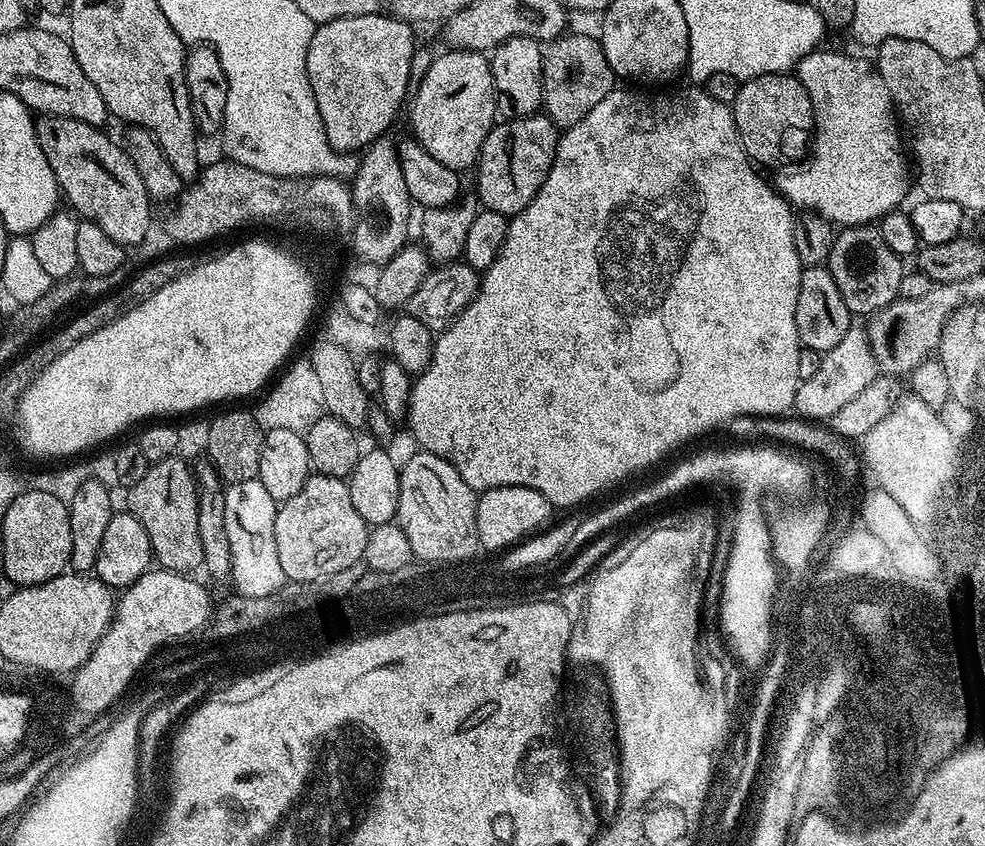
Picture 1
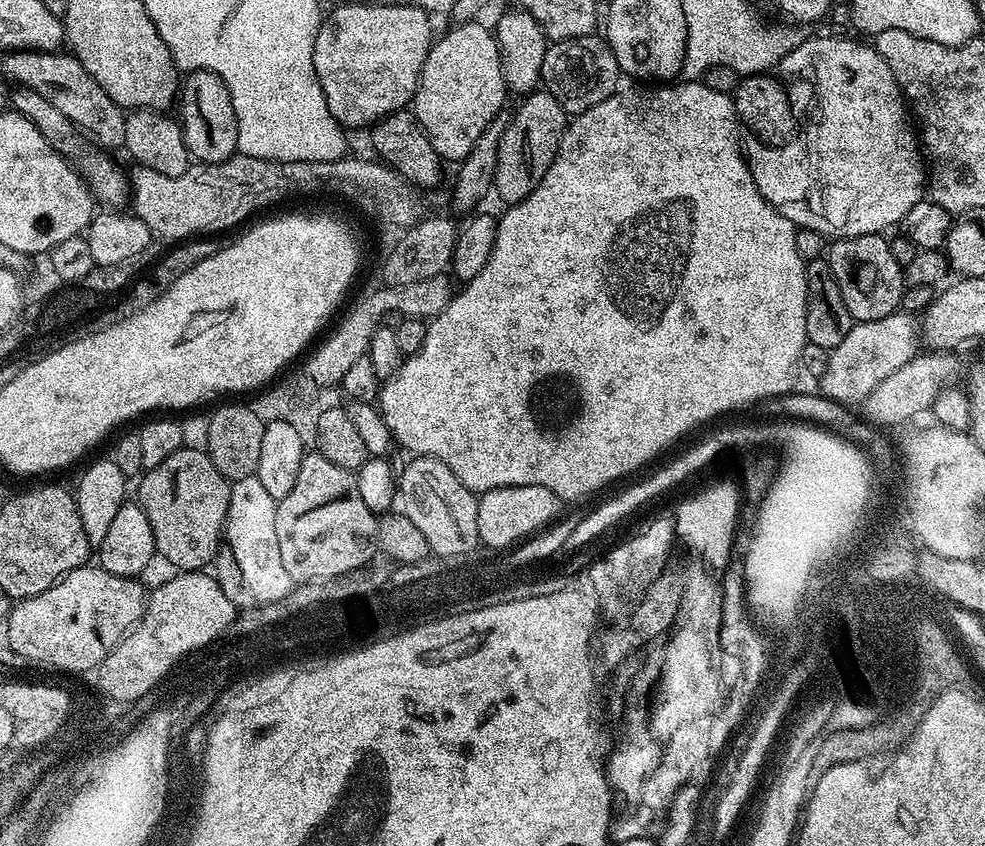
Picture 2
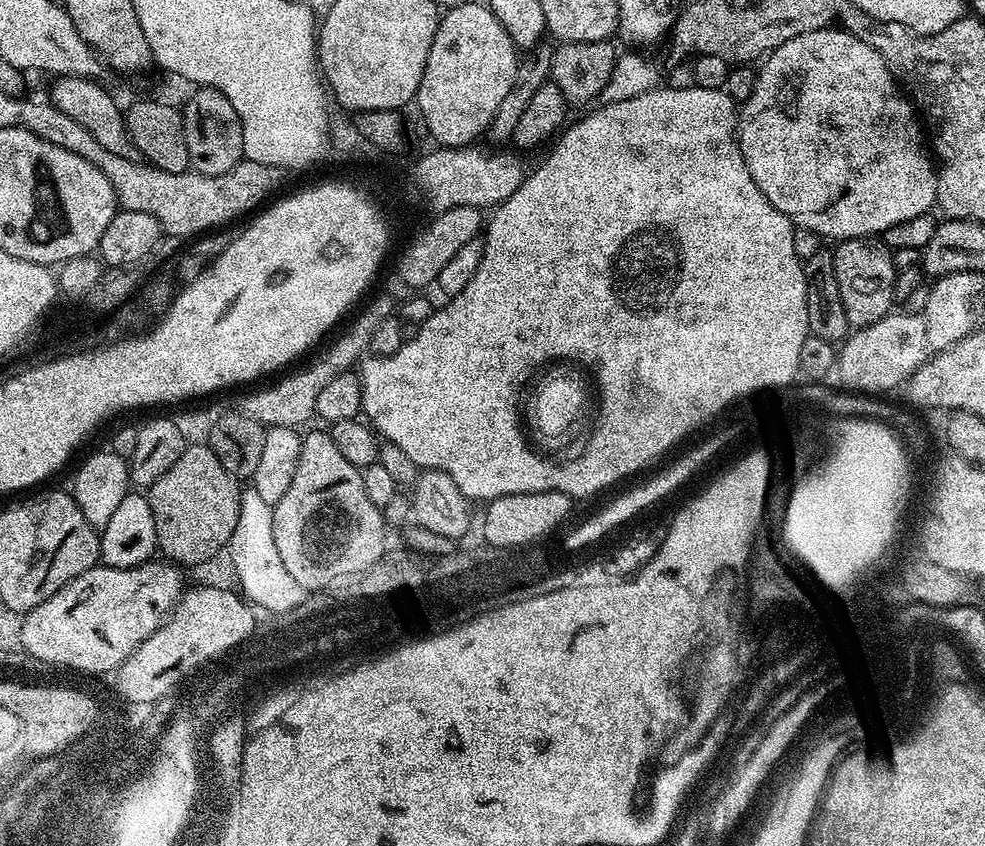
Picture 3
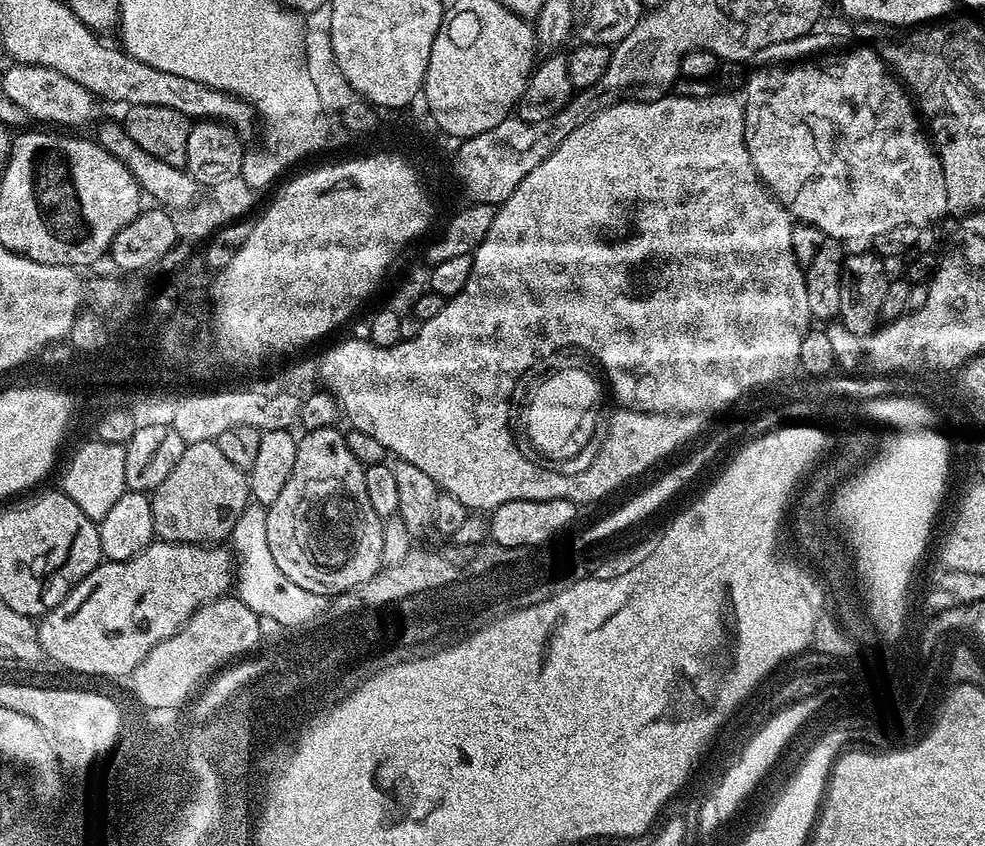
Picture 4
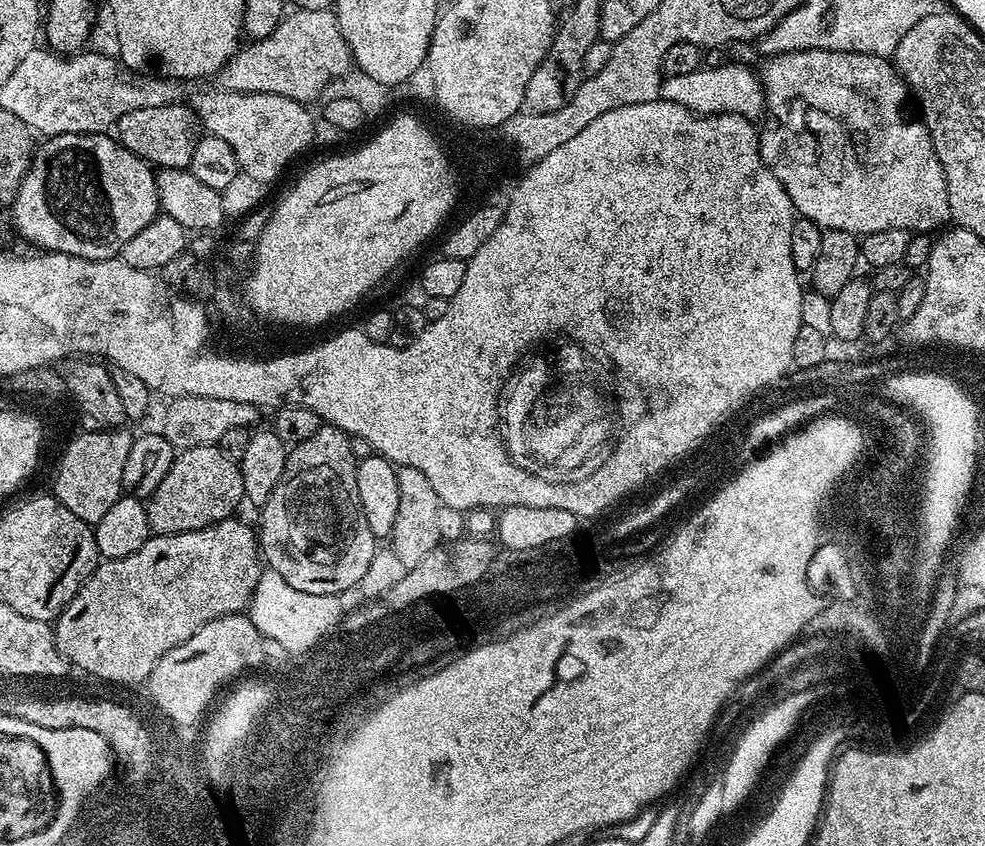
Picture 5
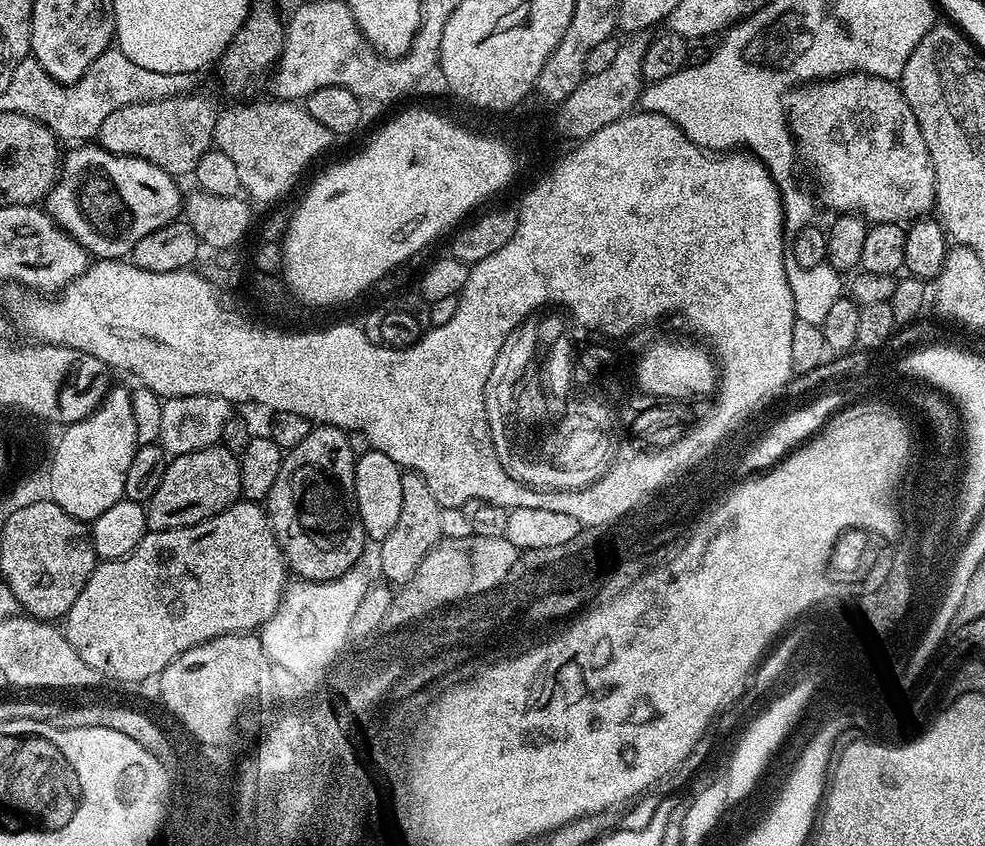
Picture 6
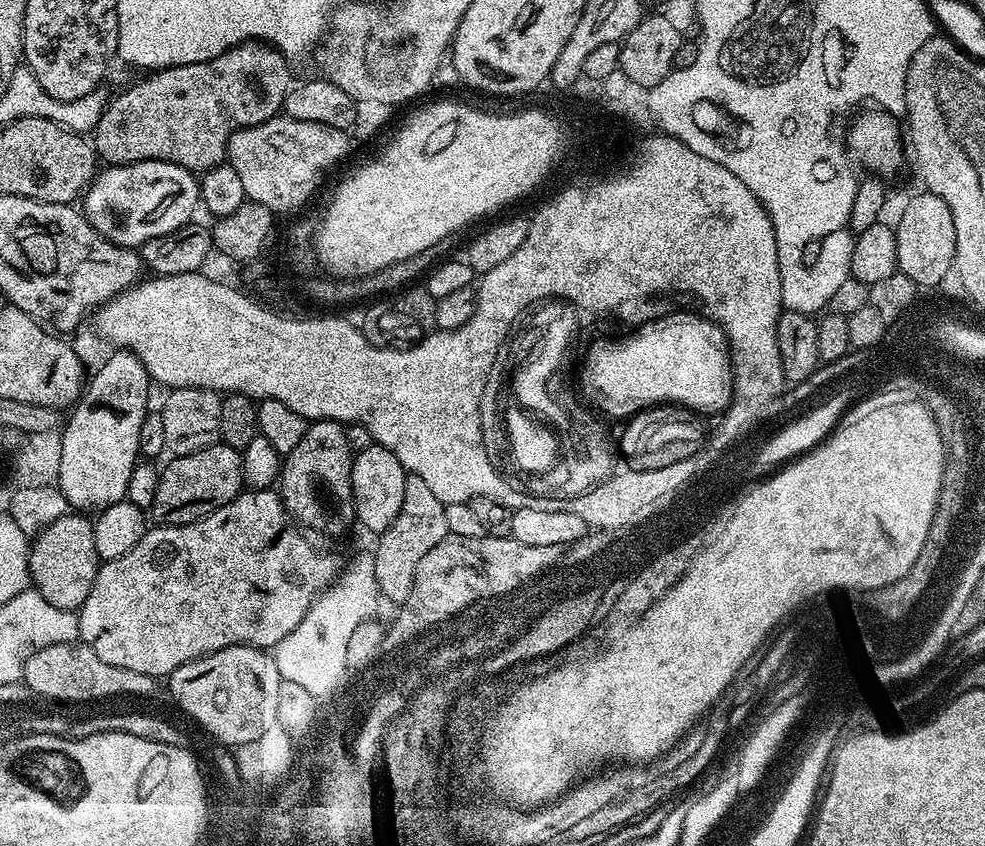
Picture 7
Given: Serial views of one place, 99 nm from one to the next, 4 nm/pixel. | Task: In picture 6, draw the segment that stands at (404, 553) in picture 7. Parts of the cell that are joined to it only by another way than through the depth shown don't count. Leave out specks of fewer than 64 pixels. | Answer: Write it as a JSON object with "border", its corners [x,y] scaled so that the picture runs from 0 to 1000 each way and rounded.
{"border":[[[411,557],[408,565],[408,608],[404,608],[404,617],[396,631],[392,631],[390,638],[385,639],[384,663],[393,673],[394,680],[401,686],[410,686],[424,671],[424,664],[428,664],[434,655],[449,635],[449,608],[447,606],[445,589],[432,574],[430,566],[422,558]]]}

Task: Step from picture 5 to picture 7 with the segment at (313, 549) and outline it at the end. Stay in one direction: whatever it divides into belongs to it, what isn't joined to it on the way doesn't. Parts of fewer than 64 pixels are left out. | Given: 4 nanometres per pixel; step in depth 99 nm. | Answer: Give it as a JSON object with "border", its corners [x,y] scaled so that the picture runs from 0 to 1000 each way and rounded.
{"border":[[[344,496],[314,500],[307,522],[298,527],[293,539],[287,540],[282,569],[282,585],[302,621],[333,634],[345,634],[352,626],[353,618],[358,618],[361,608],[357,596],[358,543],[351,505]]]}

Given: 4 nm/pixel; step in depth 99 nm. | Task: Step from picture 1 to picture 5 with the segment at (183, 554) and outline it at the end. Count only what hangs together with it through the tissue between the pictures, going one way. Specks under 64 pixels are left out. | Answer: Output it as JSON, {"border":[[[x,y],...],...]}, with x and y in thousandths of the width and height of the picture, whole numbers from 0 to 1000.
{"border":[[[218,525],[197,527],[180,533],[173,556],[169,556],[169,565],[164,565],[160,579],[156,579],[156,584],[150,587],[148,592],[150,622],[159,634],[205,626],[214,619],[237,613],[241,609],[240,599],[248,595],[248,576],[243,547],[237,540],[230,539],[226,530]]]}

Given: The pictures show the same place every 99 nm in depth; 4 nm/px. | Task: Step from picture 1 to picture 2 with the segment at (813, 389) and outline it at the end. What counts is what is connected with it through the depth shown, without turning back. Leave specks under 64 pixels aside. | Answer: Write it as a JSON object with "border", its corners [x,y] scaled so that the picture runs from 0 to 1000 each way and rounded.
{"border":[[[913,366],[899,376],[866,382],[859,400],[855,400],[855,404],[851,404],[851,409],[842,415],[839,442],[830,446],[834,459],[831,462],[842,474],[850,473],[853,476],[850,479],[872,479],[881,469],[883,461],[887,461],[887,456],[895,452],[895,447],[904,447],[908,437],[920,433],[920,428],[924,428],[932,420],[935,402],[931,375]]]}

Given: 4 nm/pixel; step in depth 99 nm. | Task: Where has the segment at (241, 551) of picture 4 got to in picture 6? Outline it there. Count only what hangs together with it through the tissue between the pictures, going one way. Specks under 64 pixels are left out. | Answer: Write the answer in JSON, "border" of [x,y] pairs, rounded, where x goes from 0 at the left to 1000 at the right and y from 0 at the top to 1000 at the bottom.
{"border":[[[365,669],[357,671],[351,678],[338,686],[305,686],[293,689],[288,696],[288,708],[284,721],[276,727],[262,747],[273,780],[291,786],[292,790],[301,791],[301,793],[311,792],[312,788],[326,790],[326,786],[333,784],[338,772],[341,772],[341,765],[348,760],[353,733],[356,733],[362,709],[365,709],[365,703],[370,700],[370,693],[371,684],[370,680],[365,678]]]}

